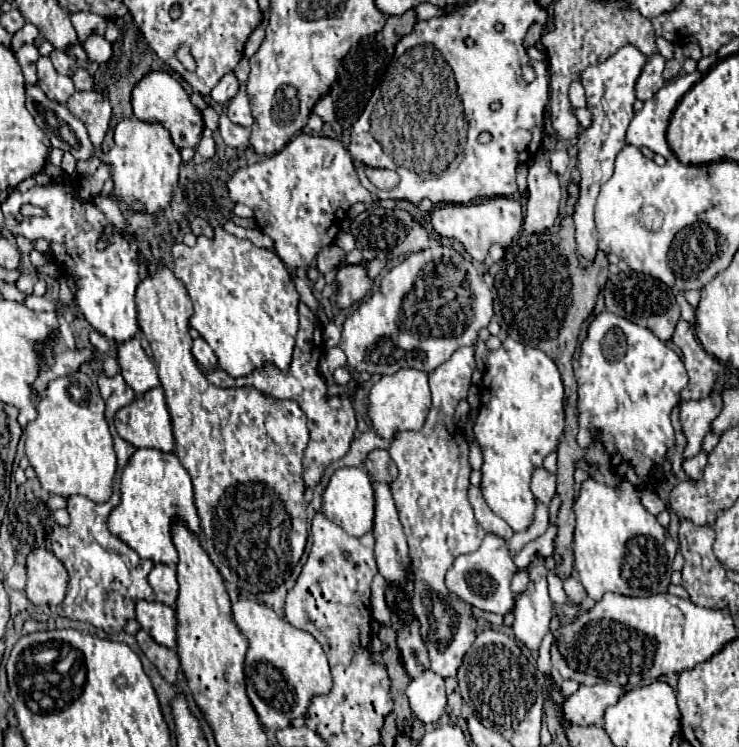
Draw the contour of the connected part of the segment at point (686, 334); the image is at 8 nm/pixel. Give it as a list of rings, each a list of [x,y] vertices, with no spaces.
[[[685,321],[677,323],[671,341],[681,349],[689,373],[689,385],[681,391],[681,399],[691,401],[707,397],[715,383],[715,375],[723,371],[723,365],[703,351],[699,341],[695,339],[691,325],[687,325]]]

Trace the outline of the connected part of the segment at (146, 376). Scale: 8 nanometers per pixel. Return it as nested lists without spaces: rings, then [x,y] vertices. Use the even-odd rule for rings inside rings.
[[[133,337],[133,339],[125,341],[119,347],[117,359],[119,359],[119,367],[121,367],[121,375],[123,375],[125,383],[135,391],[137,397],[159,385],[157,367],[143,351],[139,339]]]

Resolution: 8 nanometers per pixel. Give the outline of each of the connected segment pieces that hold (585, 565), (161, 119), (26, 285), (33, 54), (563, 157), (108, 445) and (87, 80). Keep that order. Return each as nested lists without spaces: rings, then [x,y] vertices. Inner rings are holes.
[[[587,479],[581,485],[581,493],[575,499],[575,569],[579,579],[593,601],[599,601],[605,593],[617,593],[625,597],[649,597],[665,593],[671,579],[671,563],[675,553],[667,553],[667,529],[645,511],[639,501],[639,487],[623,481],[613,489],[595,479]]]
[[[149,71],[137,85],[131,97],[131,105],[133,105],[133,115],[141,121],[149,121],[149,123],[163,123],[171,137],[173,143],[183,149],[183,147],[195,147],[201,139],[203,133],[203,117],[201,111],[197,107],[193,107],[193,103],[189,101],[187,91],[183,89],[183,85],[169,75],[167,71]]]
[[[21,269],[21,273],[23,273],[23,275],[17,279],[17,283],[15,283],[15,285],[17,285],[17,287],[23,291],[23,293],[31,295],[31,293],[33,293],[33,285],[35,285],[35,279],[31,277],[31,273],[29,273],[27,269]]]
[[[23,45],[19,51],[15,51],[15,57],[17,57],[21,69],[35,69],[35,63],[39,59],[39,51],[35,45]]]
[[[565,149],[551,153],[551,169],[553,169],[557,175],[563,175],[563,173],[565,173],[567,163],[569,163],[569,159],[567,159],[567,151],[565,151]]]
[[[81,371],[69,377],[55,379],[47,385],[45,397],[39,401],[39,417],[31,421],[25,427],[25,453],[31,461],[31,467],[37,473],[37,479],[41,481],[41,487],[53,495],[71,497],[71,495],[83,495],[95,503],[109,501],[113,493],[113,477],[115,477],[115,451],[113,451],[113,437],[107,429],[105,419],[105,401],[99,395],[97,385]]]
[[[79,67],[77,73],[73,75],[73,83],[75,83],[77,91],[89,91],[89,89],[93,89],[93,79],[87,73],[87,69],[83,69],[83,67]]]

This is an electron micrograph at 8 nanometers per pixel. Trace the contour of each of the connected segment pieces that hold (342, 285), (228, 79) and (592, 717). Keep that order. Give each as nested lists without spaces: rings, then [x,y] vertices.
[[[343,265],[343,269],[337,271],[337,281],[339,281],[337,297],[339,307],[351,307],[355,301],[365,297],[373,285],[373,281],[365,275],[363,265]]]
[[[229,73],[229,75],[225,75],[225,77],[215,85],[215,89],[211,91],[211,99],[213,99],[215,103],[227,103],[227,101],[231,101],[231,99],[235,97],[237,89],[239,89],[239,81],[237,81],[237,77],[235,77],[233,73]]]
[[[597,683],[593,687],[581,685],[575,695],[565,699],[563,715],[575,725],[595,725],[601,723],[603,713],[609,705],[619,701],[619,685]]]

